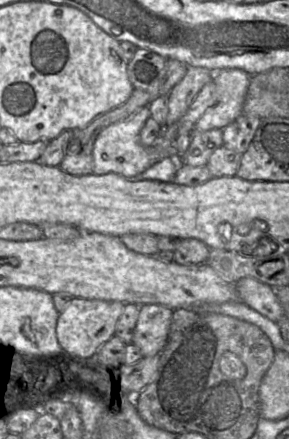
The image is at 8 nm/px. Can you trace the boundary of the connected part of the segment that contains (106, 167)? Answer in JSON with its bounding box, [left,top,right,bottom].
[92,106,177,178]

